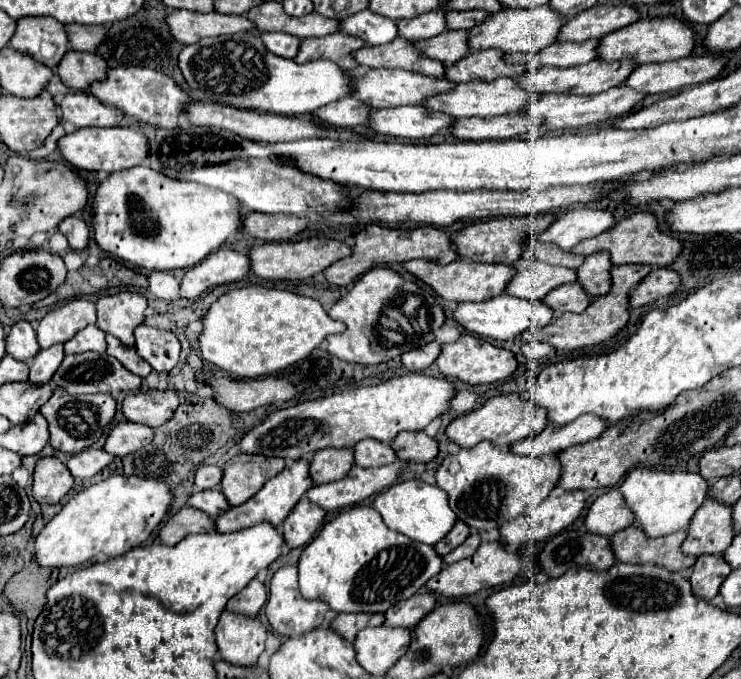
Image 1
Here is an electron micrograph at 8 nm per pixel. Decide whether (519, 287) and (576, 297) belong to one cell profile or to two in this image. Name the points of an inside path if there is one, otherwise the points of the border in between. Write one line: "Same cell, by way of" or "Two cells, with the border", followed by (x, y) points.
Two cells, with the border (543, 300), (550, 292), (553, 292), (553, 289), (561, 288), (561, 285), (574, 283), (577, 280)

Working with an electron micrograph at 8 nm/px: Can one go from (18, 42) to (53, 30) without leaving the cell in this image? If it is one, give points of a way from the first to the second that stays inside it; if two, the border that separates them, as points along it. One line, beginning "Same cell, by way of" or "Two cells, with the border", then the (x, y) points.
Same cell, by way of (35, 39), (39, 23)

